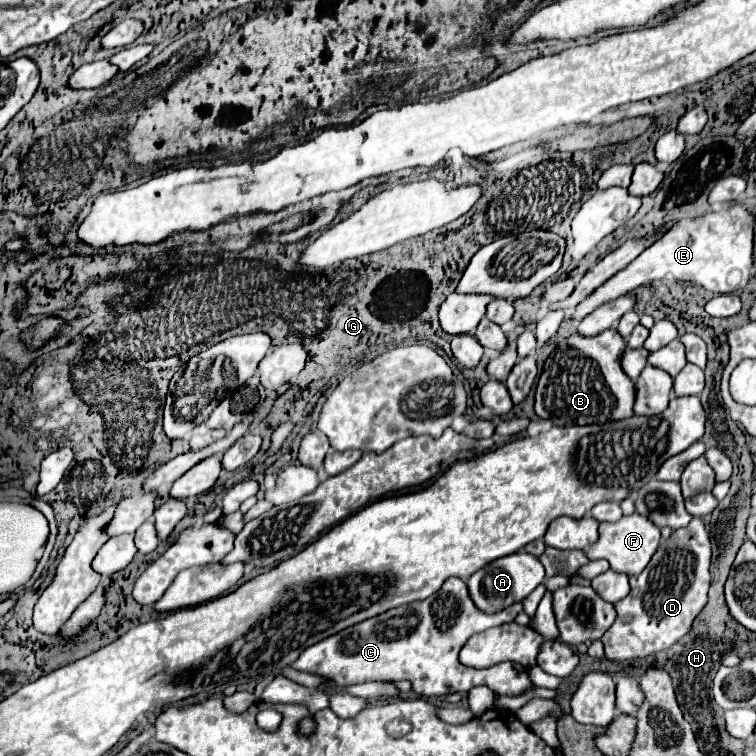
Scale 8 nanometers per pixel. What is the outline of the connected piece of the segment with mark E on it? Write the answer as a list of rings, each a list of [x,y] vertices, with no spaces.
[[[740,204],[722,208],[720,212],[708,212],[698,218],[680,220],[670,232],[666,232],[666,236],[646,248],[632,264],[628,264],[606,284],[596,288],[586,300],[582,300],[576,306],[572,320],[578,324],[584,316],[602,306],[602,302],[618,298],[640,286],[648,286],[652,280],[660,278],[674,278],[684,282],[690,280],[692,284],[698,284],[714,294],[740,292],[752,276],[752,226],[754,218]]]

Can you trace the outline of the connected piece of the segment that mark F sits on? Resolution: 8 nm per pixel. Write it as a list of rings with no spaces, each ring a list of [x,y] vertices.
[[[632,514],[632,516],[622,516],[618,522],[612,522],[612,524],[610,522],[600,524],[598,542],[592,544],[584,554],[588,556],[588,560],[608,560],[610,568],[614,572],[634,576],[646,568],[646,564],[650,562],[658,544],[660,544],[660,530],[644,516]]]

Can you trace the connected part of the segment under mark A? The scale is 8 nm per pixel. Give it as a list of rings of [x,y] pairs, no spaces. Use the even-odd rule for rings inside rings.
[[[522,550],[522,552],[516,552],[512,556],[494,560],[486,568],[480,568],[478,572],[474,572],[468,580],[468,590],[470,590],[474,604],[480,610],[498,612],[514,602],[524,600],[538,584],[542,584],[542,580],[544,580],[544,568],[542,568],[540,560]]]

